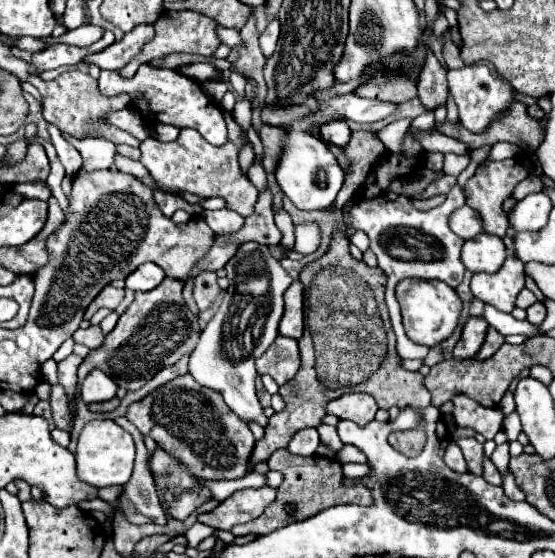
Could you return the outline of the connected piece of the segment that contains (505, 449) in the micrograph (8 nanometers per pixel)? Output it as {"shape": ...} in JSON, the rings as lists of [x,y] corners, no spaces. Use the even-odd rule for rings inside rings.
{"shape":[[[509,443],[497,445],[497,449],[491,455],[491,461],[495,463],[495,467],[499,469],[499,473],[507,473],[507,463],[509,463]]]}

